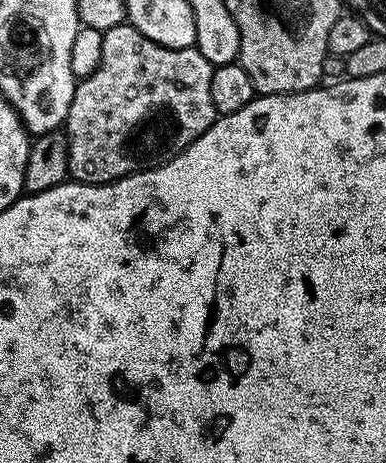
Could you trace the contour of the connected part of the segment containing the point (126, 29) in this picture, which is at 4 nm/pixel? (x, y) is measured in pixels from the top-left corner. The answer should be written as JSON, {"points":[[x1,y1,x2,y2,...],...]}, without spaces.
{"points":[[129,24,102,31,100,64,96,68,96,72,92,72,92,76,81,79,75,85,74,95,72,96,72,108,68,108,68,116,64,123,64,133,67,138,67,168,69,177,75,182,103,186,106,182,114,182,116,179,123,178,129,174,163,166,168,160,175,158,177,154,183,154,214,123,215,118,219,117,216,108,212,104,212,72,214,68,213,64,208,60,204,60,204,56,200,56,200,52,194,46,189,46,188,48,164,48,160,44,148,40,148,36,144,36,139,30]]}

